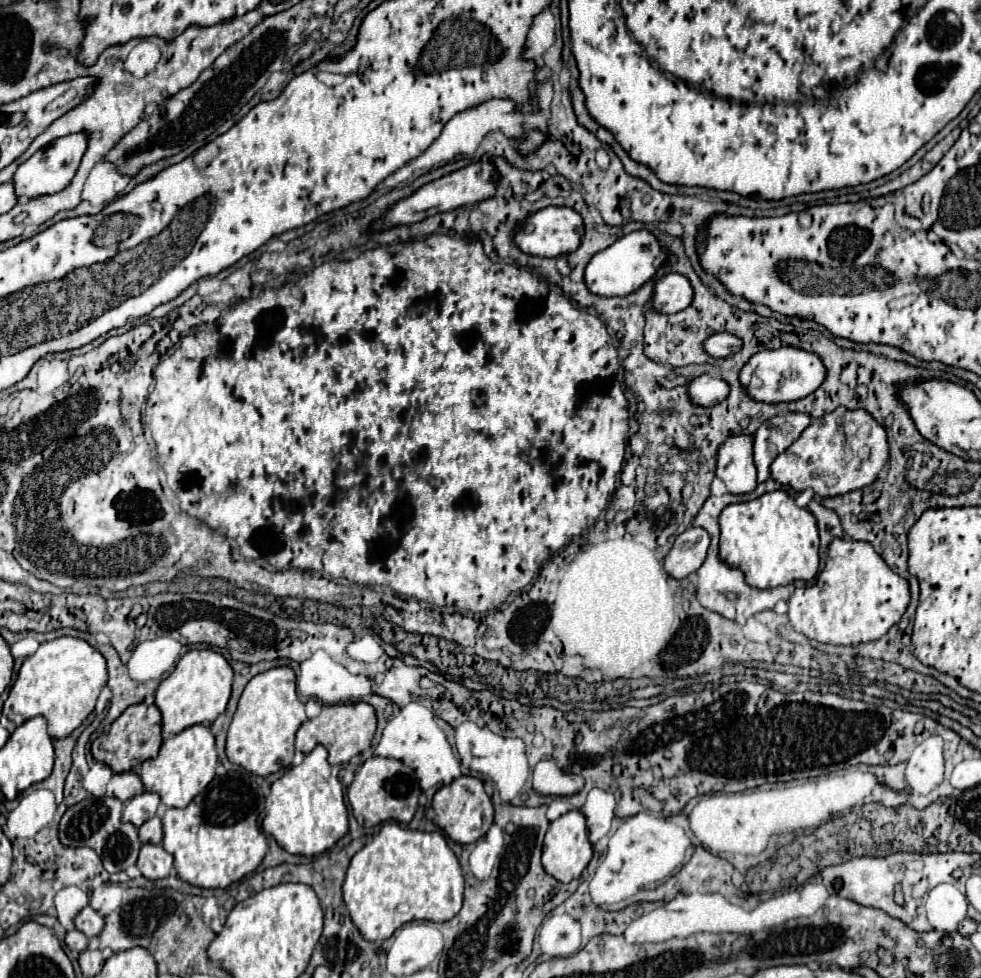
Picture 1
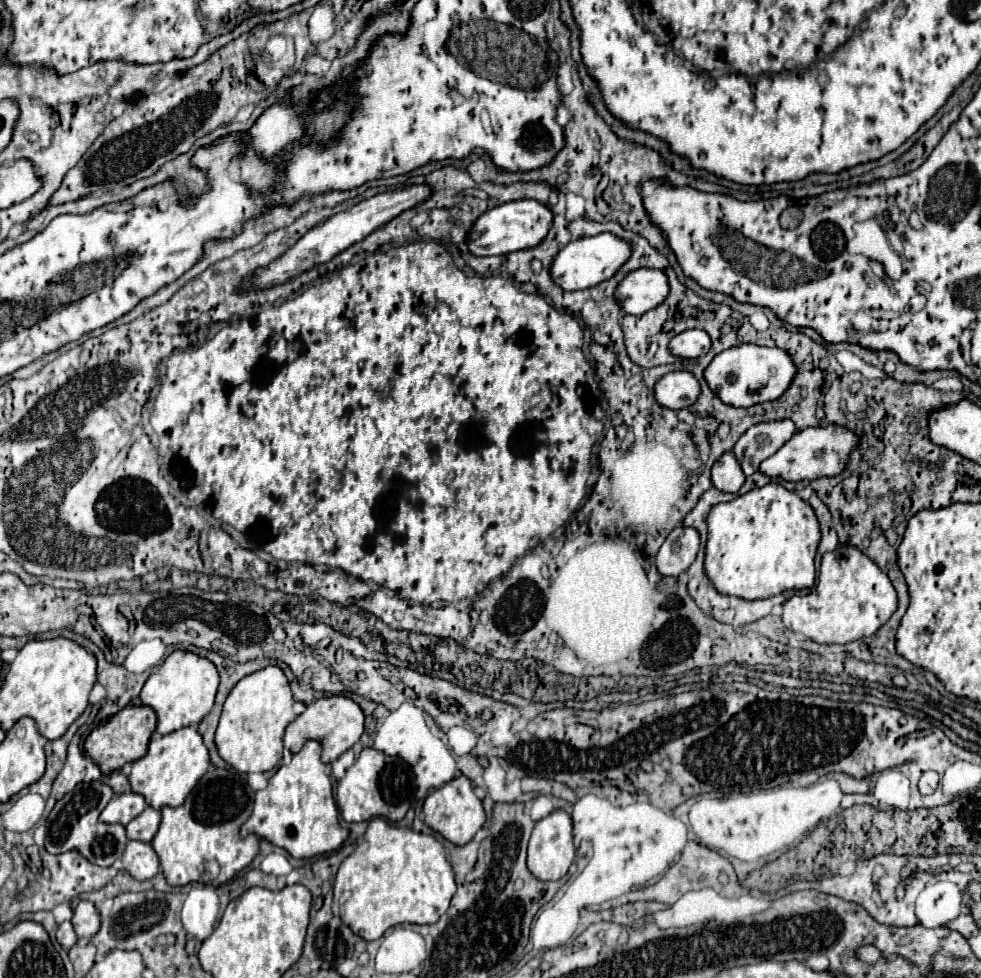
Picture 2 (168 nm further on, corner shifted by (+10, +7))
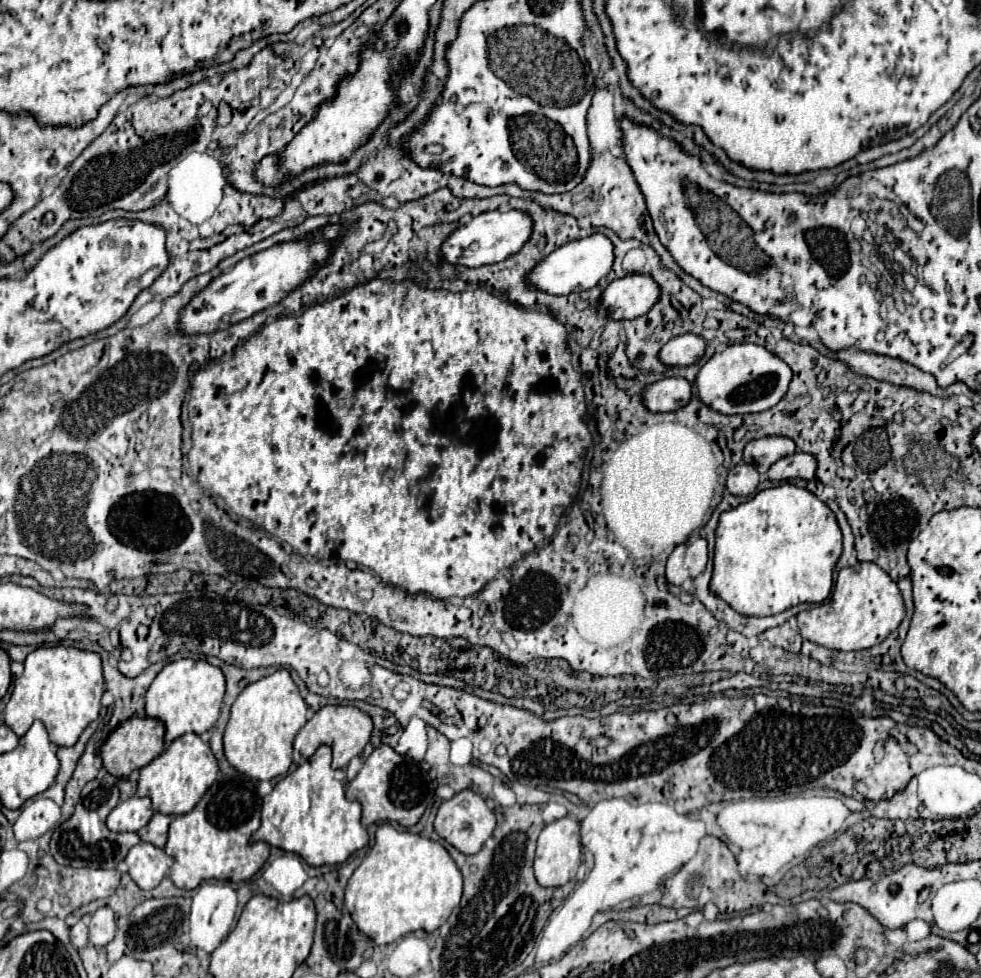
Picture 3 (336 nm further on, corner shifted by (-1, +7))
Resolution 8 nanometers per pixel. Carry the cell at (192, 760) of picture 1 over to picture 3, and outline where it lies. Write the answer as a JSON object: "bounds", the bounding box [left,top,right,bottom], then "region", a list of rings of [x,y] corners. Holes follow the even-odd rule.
{"bounds":[137,733,219,815],"region":[[[185,733],[177,737],[155,761],[141,769],[137,795],[151,797],[153,811],[157,813],[185,815],[195,807],[195,803],[199,803],[205,791],[213,785],[217,771],[219,771],[217,759],[211,753],[209,743],[201,741],[201,737],[195,733]]]}

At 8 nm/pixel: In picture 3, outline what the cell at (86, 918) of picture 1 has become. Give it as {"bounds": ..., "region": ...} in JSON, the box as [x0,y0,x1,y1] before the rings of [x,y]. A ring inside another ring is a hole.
{"bounds":[89,907,117,947],"region":[[[101,907],[91,915],[89,923],[89,943],[97,947],[105,947],[109,941],[113,941],[117,931],[115,913],[109,907]]]}

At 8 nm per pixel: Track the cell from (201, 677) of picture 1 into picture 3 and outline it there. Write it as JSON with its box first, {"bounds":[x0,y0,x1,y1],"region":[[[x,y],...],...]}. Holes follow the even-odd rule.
{"bounds":[145,659,225,743],"region":[[[179,659],[165,665],[157,677],[153,679],[151,687],[145,695],[145,713],[147,717],[159,719],[165,723],[165,741],[171,743],[173,739],[185,733],[205,733],[215,725],[219,719],[219,709],[225,695],[225,677],[223,671],[207,661],[193,661],[193,659]]]}

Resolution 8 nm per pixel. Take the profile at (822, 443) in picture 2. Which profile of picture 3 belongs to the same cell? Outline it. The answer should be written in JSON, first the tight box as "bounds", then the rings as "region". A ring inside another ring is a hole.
{"bounds":[767,453,815,483],"region":[[[793,453],[789,457],[779,459],[771,465],[767,477],[775,483],[783,483],[789,479],[813,479],[815,475],[815,457],[807,453]]]}

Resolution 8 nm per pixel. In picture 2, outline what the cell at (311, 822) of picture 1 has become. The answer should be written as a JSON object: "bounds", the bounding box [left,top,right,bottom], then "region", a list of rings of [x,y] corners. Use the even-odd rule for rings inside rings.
{"bounds":[242,741,348,859],"region":[[[308,741],[288,765],[282,765],[270,779],[268,787],[256,793],[254,811],[242,825],[242,835],[254,833],[276,847],[286,849],[294,859],[314,857],[336,851],[348,831],[338,823],[338,807],[332,797],[332,781],[326,765],[320,761],[322,747],[318,741]]]}

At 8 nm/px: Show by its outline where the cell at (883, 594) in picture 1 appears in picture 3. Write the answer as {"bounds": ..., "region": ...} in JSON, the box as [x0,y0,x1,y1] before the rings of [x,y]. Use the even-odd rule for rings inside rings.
{"bounds":[797,563,905,651],"region":[[[859,563],[857,567],[841,569],[831,597],[823,601],[821,605],[815,605],[797,615],[799,633],[807,641],[813,641],[817,645],[823,645],[827,649],[837,649],[837,651],[857,651],[857,649],[869,649],[873,645],[879,645],[889,633],[893,633],[899,627],[903,619],[905,619],[905,607],[903,607],[903,597],[899,589],[895,581],[875,563]]]}

